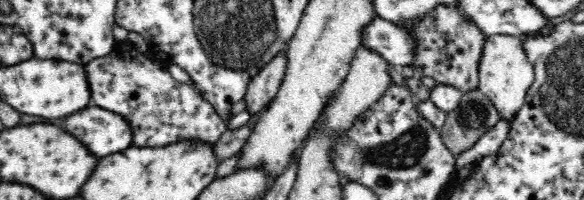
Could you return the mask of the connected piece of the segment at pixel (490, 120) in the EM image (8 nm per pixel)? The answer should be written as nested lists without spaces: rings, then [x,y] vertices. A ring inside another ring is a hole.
[[[478,88],[462,93],[459,106],[446,113],[446,121],[439,129],[445,146],[455,155],[469,150],[477,139],[481,138],[490,128],[493,128],[502,117],[493,103]]]

